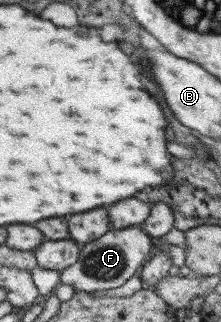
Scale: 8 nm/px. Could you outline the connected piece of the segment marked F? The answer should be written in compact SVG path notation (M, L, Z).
M136 226L109 228L103 236L80 247L77 260L59 273L60 282L83 292L109 290L121 286L133 274L138 274L153 250L151 238Z

